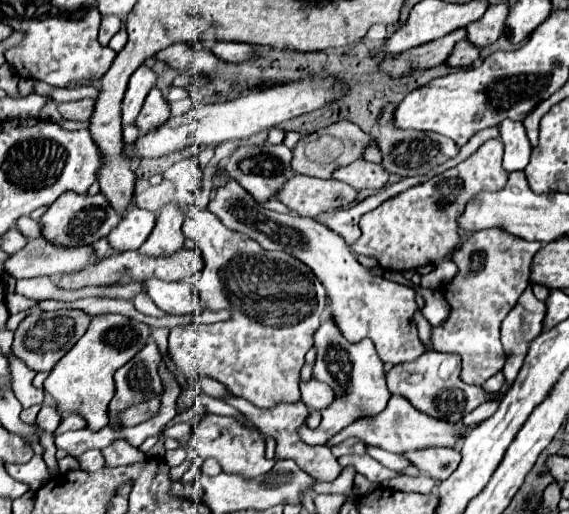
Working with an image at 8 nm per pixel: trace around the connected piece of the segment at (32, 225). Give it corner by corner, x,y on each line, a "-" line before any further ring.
26,217
26,219
18,219
16,229
18,229
26,239
36,239
36,237
38,237
38,223
32,221
30,217

